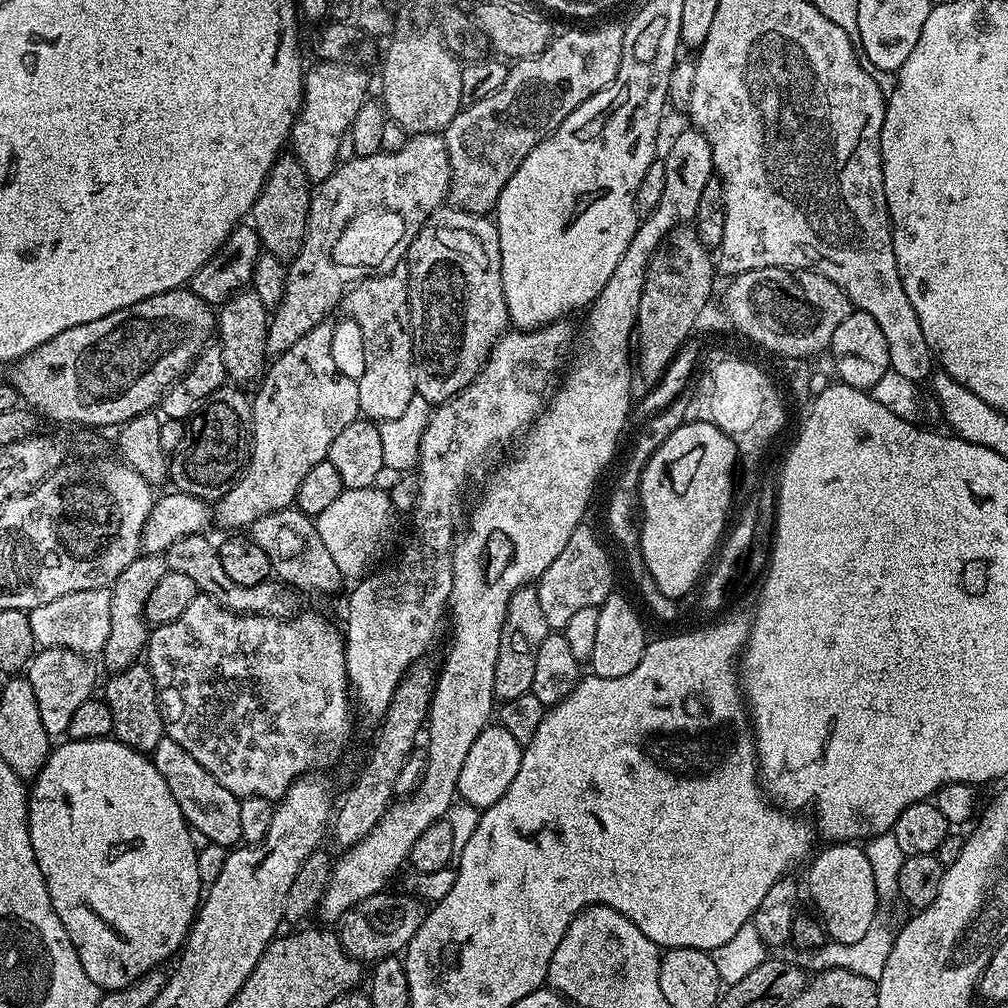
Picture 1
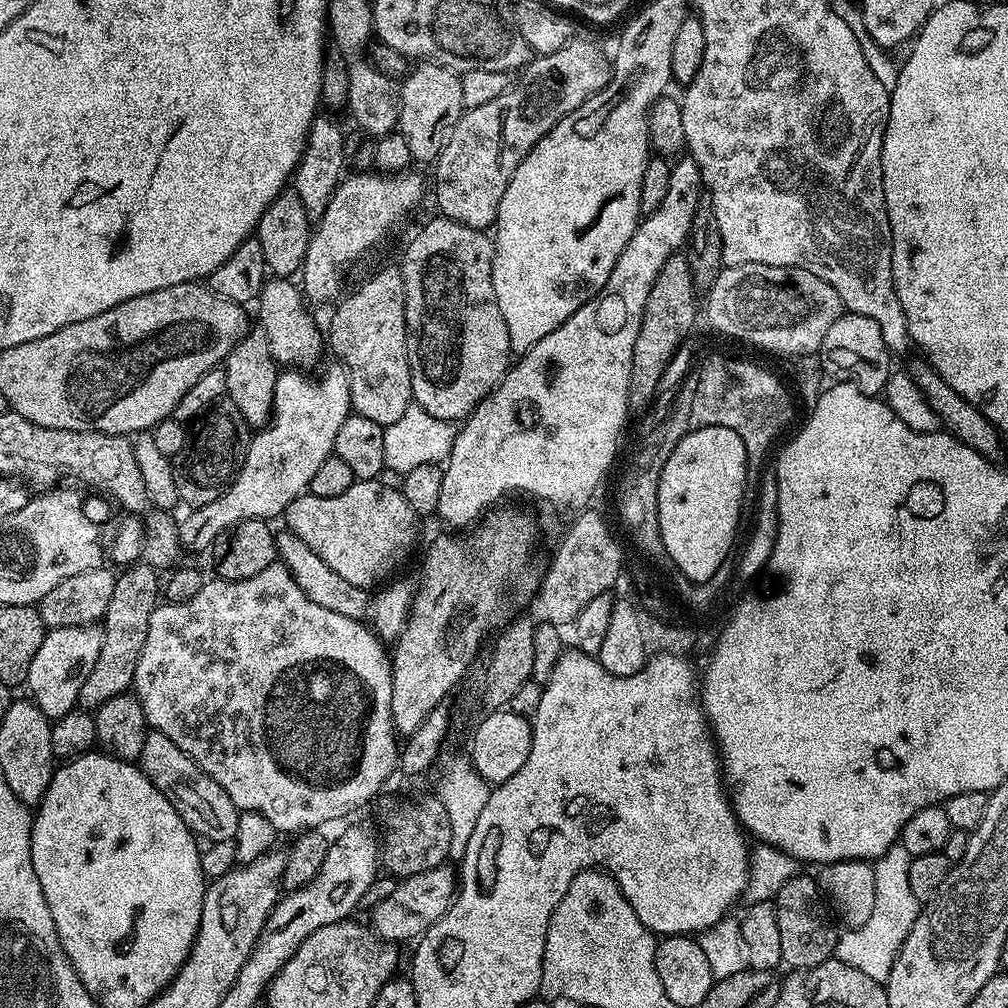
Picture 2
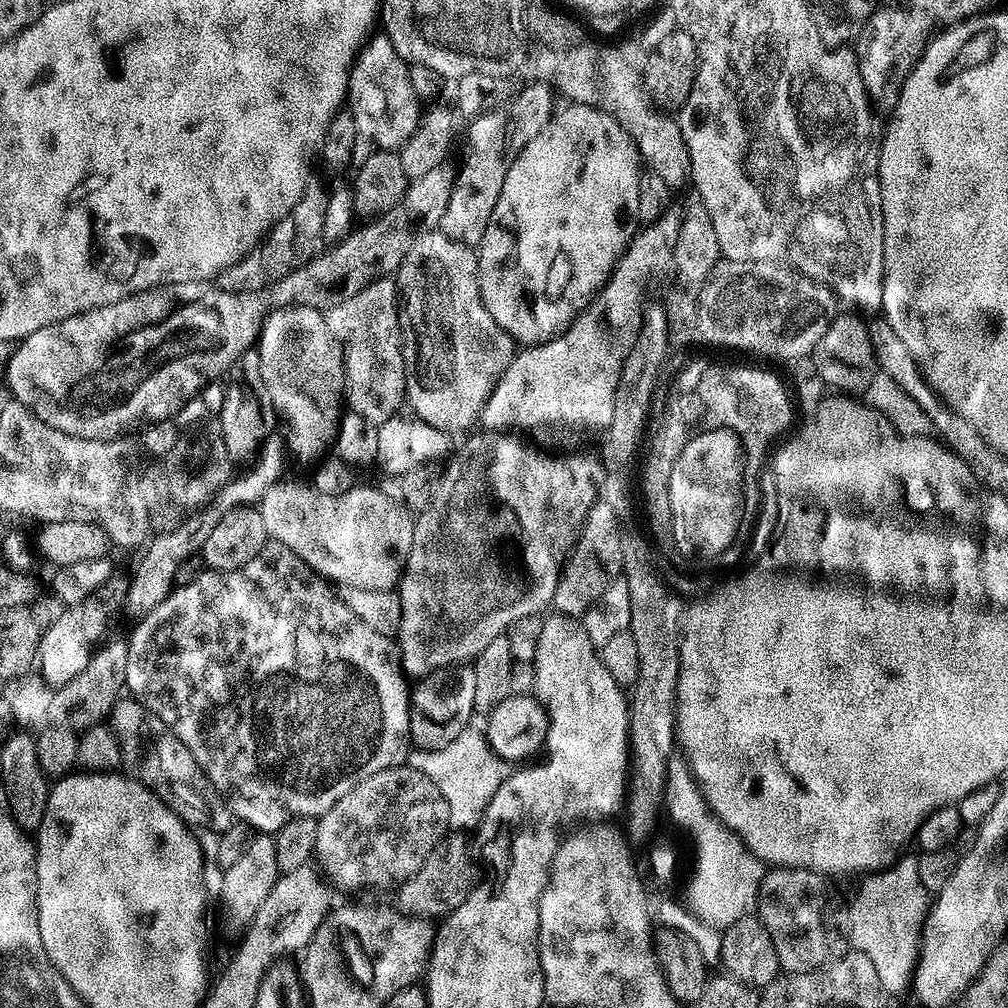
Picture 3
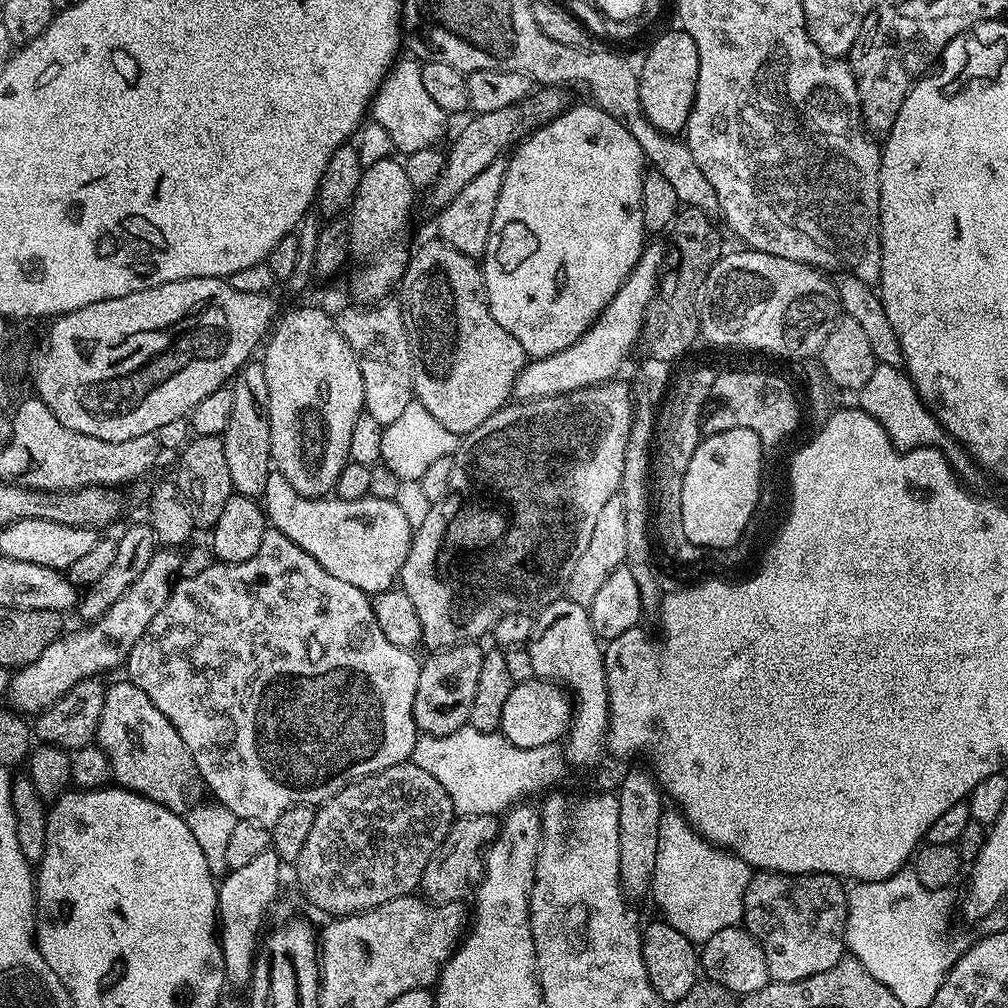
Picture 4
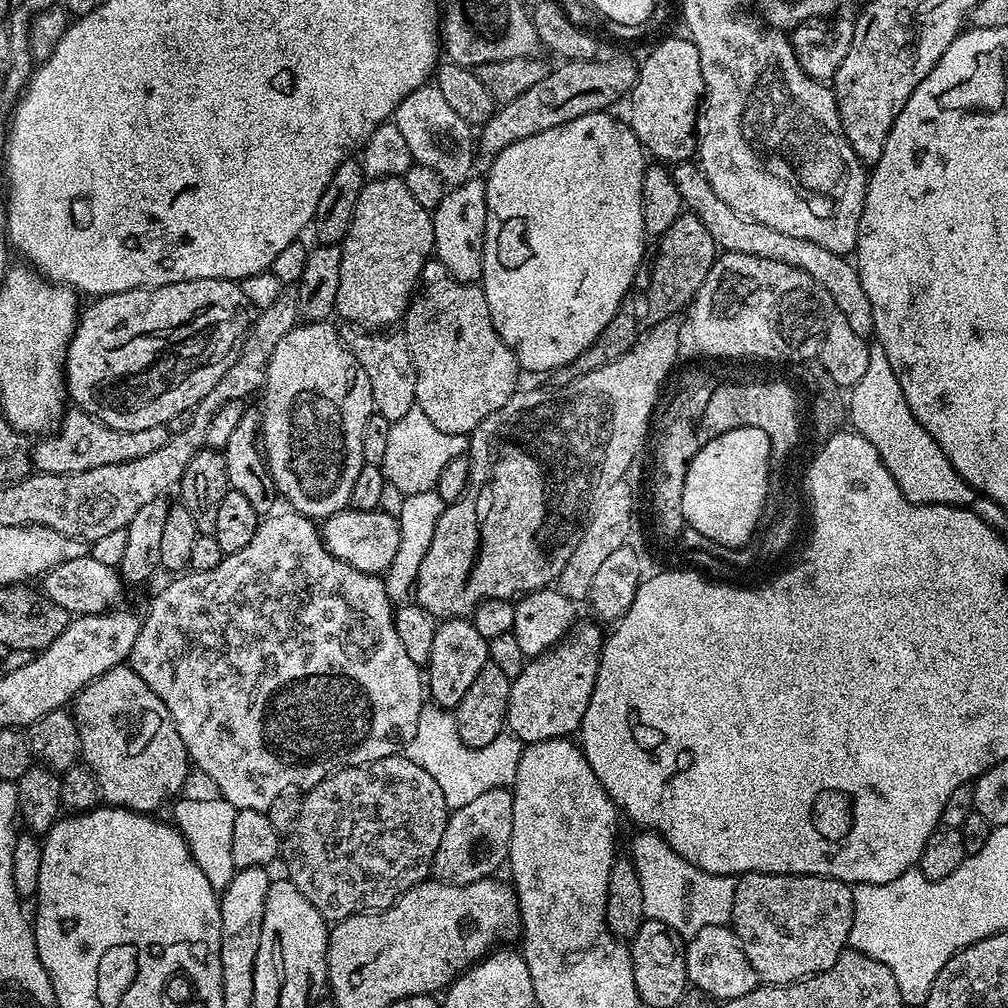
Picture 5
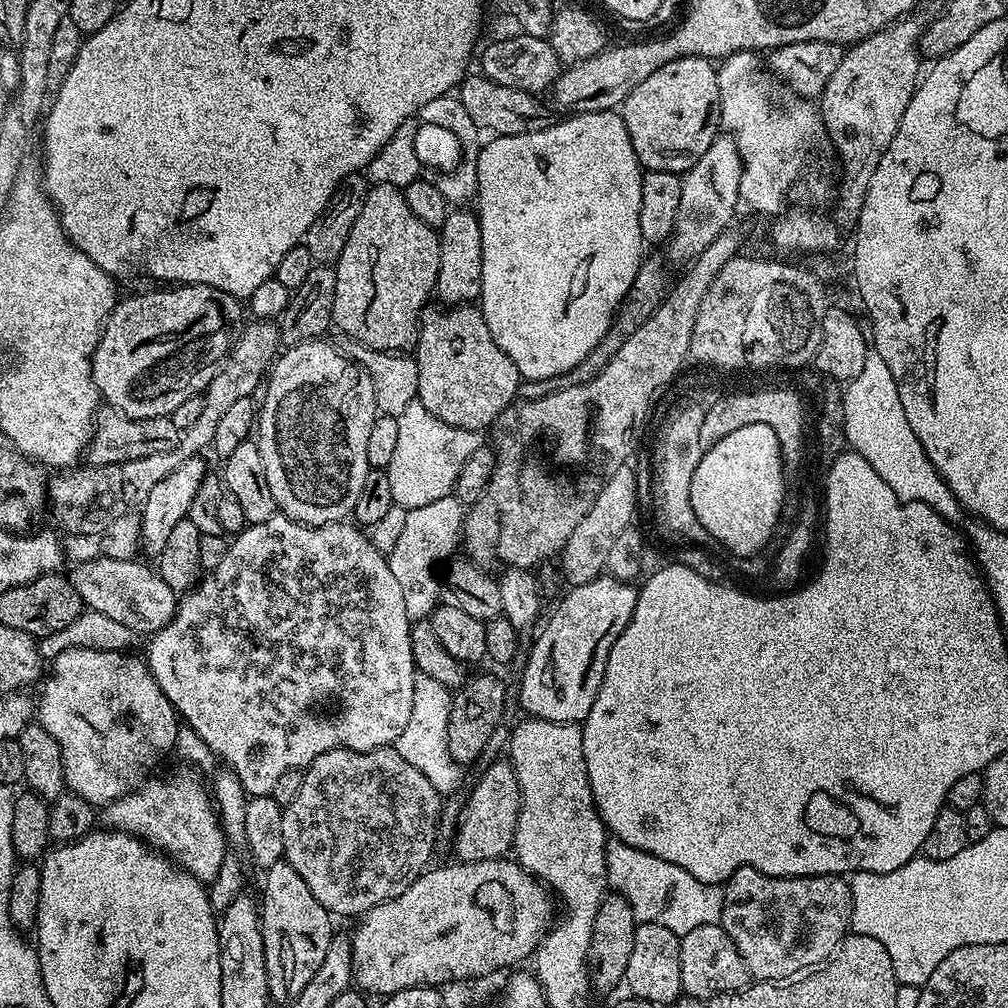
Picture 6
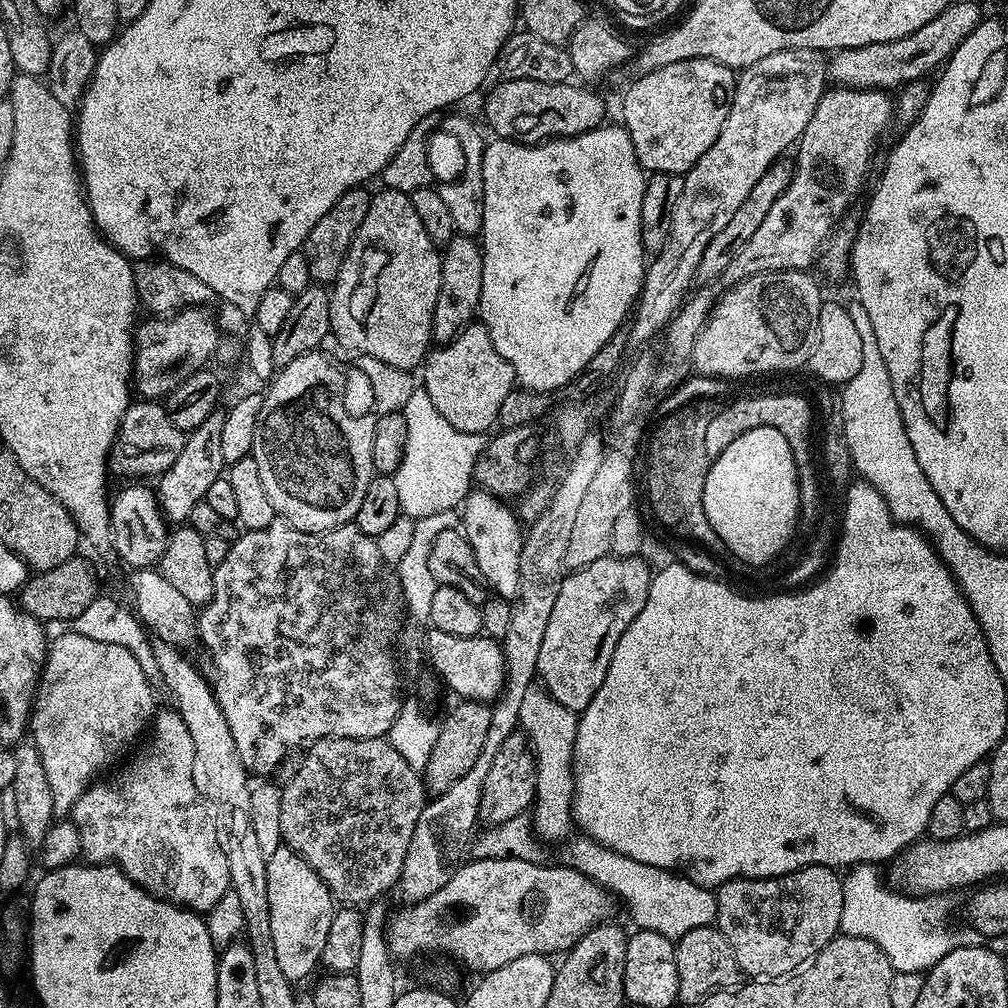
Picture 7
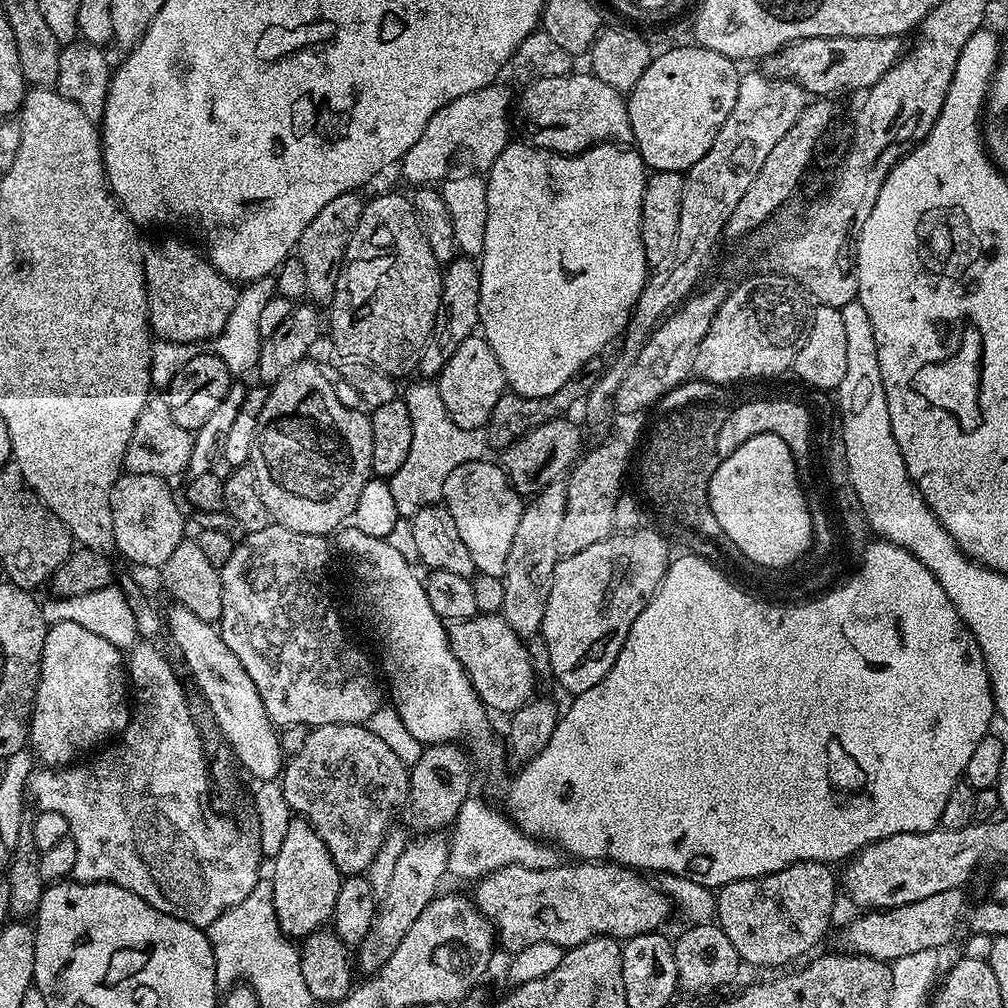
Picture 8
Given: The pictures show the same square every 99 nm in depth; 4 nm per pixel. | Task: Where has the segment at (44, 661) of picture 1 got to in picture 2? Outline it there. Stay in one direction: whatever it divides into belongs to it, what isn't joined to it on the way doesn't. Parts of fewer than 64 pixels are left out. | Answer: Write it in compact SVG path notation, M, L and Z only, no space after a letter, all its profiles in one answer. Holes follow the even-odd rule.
M89 626L86 628L53 628L47 633L38 646L38 654L34 654L34 662L30 662L30 674L26 681L26 688L29 688L31 699L46 714L49 721L55 722L68 712L77 707L82 684L86 678L90 678L90 670L94 670L94 662L98 662L98 650L102 650L103 631L99 627Z

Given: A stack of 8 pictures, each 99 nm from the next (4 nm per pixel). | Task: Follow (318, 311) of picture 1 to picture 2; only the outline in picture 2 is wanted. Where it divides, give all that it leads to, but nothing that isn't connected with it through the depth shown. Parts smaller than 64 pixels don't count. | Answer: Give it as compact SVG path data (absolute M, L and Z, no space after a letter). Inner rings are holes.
M360 170L355 173L357 176L341 179L322 218L312 228L306 250L302 295L309 305L331 305L341 295L344 264L352 264L370 248L378 247L423 202L424 180L412 171L385 174L379 170Z

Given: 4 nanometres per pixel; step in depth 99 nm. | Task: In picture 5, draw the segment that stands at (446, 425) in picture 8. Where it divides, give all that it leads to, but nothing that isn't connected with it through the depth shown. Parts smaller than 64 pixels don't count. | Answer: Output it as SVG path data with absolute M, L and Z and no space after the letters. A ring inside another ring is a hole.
M411 408L402 418L391 421L390 438L386 438L386 458L382 465L384 478L404 492L405 497L430 491L437 487L439 475L452 458L465 455L468 450L468 436L446 434L426 418L420 408Z

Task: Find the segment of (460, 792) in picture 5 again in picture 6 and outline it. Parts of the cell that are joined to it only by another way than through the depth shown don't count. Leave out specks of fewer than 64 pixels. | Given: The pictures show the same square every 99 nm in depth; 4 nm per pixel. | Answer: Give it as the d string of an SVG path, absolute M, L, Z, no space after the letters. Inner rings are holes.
M417 672L414 678L414 710L410 712L410 722L406 722L406 730L396 740L394 747L414 770L430 781L430 786L440 793L441 797L448 798L451 792L460 788L461 765L450 754L448 745L448 727L450 726L450 706L453 693L442 682L434 682L426 674Z

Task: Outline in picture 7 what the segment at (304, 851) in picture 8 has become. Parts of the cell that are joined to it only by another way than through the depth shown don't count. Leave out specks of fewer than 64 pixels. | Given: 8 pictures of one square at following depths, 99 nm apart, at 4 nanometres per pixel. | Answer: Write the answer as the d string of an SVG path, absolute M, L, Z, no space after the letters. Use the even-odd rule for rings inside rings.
M281 846L267 858L266 898L270 898L270 938L274 942L274 954L278 957L278 966L282 966L282 974L286 974L288 980L299 982L306 979L320 964L322 950L326 946L326 934L330 934L334 897L314 866L295 848Z

